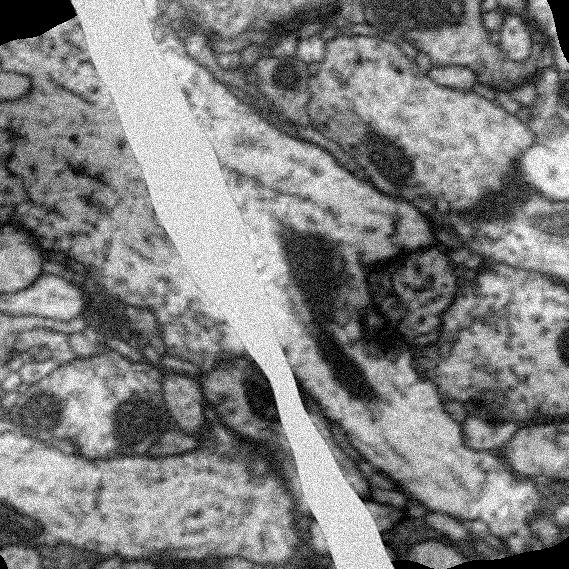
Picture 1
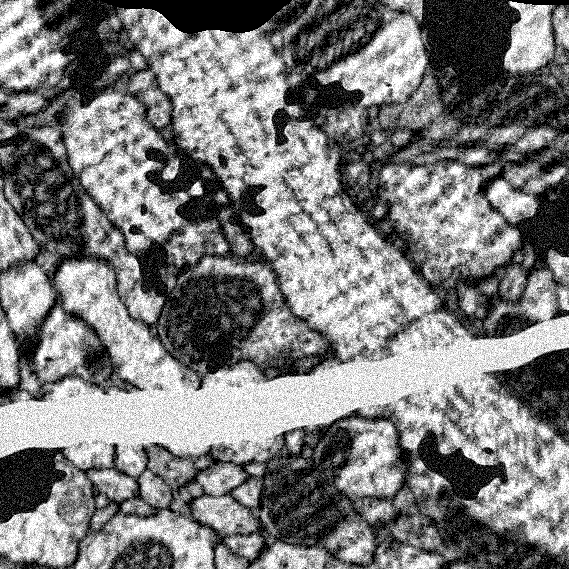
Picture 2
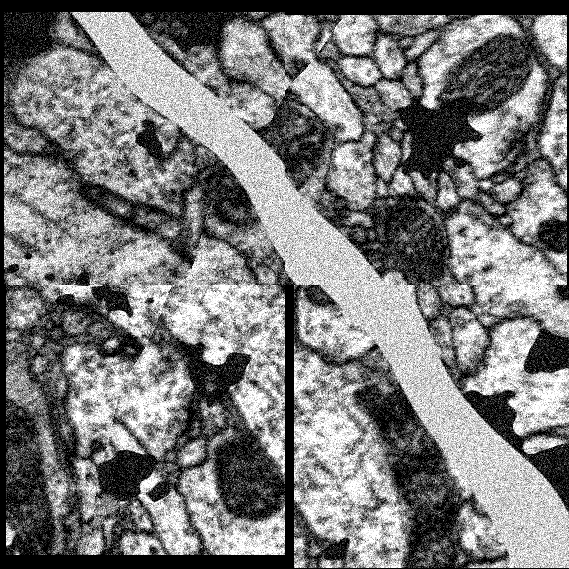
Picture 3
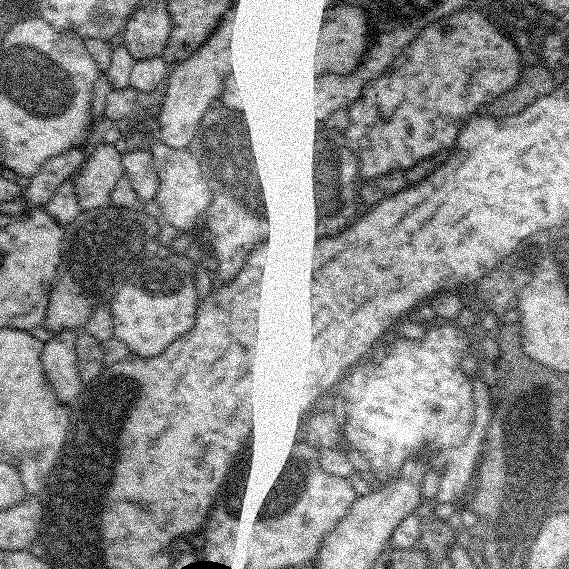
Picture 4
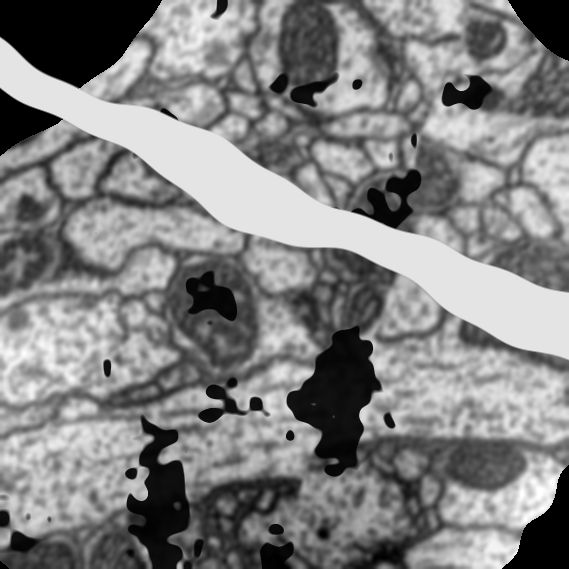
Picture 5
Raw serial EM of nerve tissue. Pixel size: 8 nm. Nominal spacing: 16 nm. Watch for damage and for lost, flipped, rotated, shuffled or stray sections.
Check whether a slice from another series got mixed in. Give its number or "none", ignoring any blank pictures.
1

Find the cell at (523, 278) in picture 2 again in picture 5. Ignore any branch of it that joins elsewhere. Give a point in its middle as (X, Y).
(431, 488)

